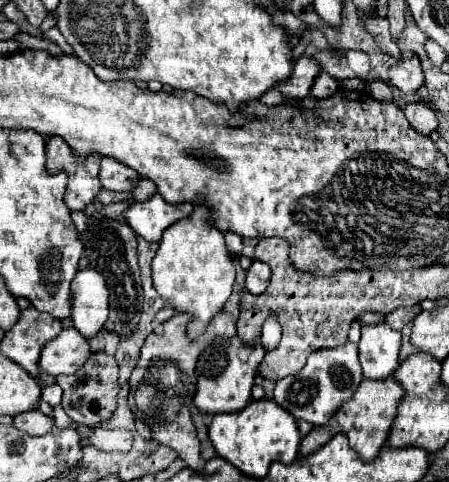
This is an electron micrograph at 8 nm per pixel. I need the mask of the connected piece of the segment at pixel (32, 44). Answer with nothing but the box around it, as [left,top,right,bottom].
[16,33,46,49]

